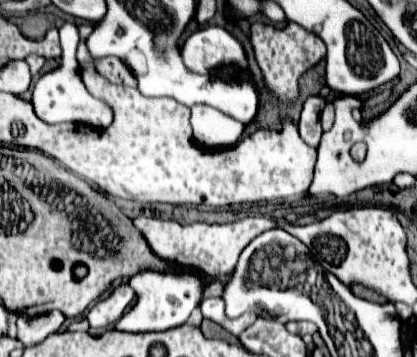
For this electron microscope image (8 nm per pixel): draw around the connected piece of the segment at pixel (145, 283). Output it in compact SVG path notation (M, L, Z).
M142 271L134 275L128 285L136 293L136 303L126 311L126 317L120 317L116 323L116 329L120 331L130 331L130 333L140 333L140 331L164 331L170 327L182 325L192 309L198 307L204 291L204 283L192 275L192 273L176 273L176 275L166 275L158 271Z

